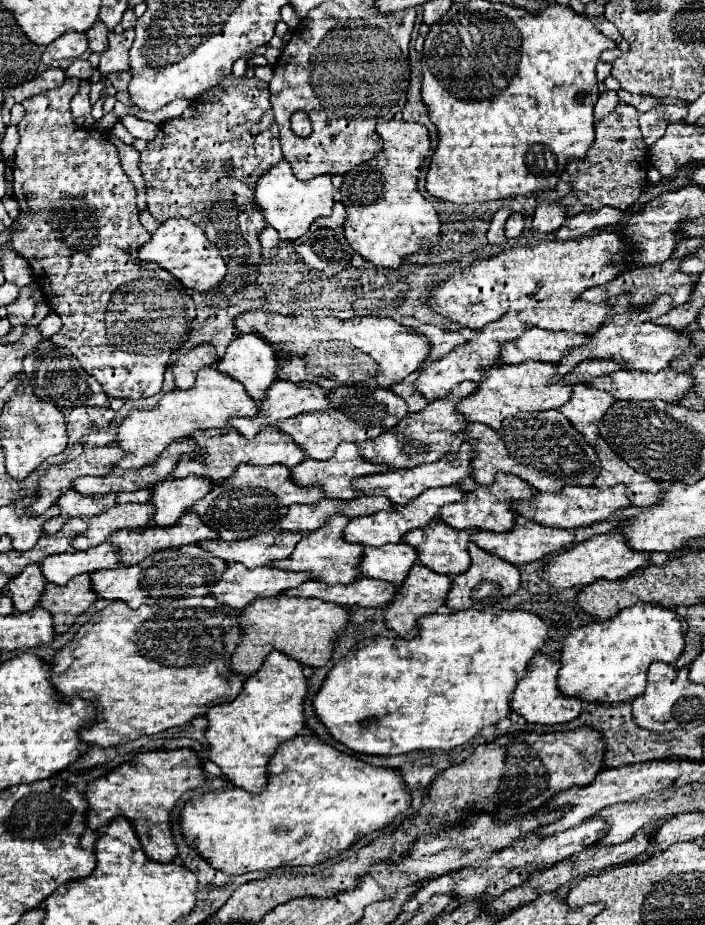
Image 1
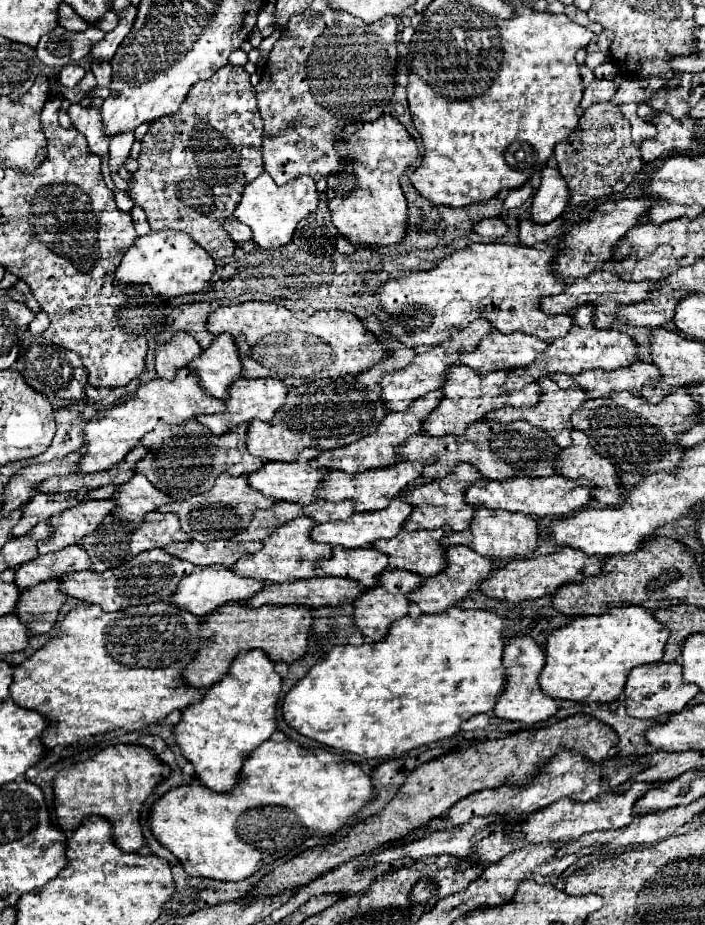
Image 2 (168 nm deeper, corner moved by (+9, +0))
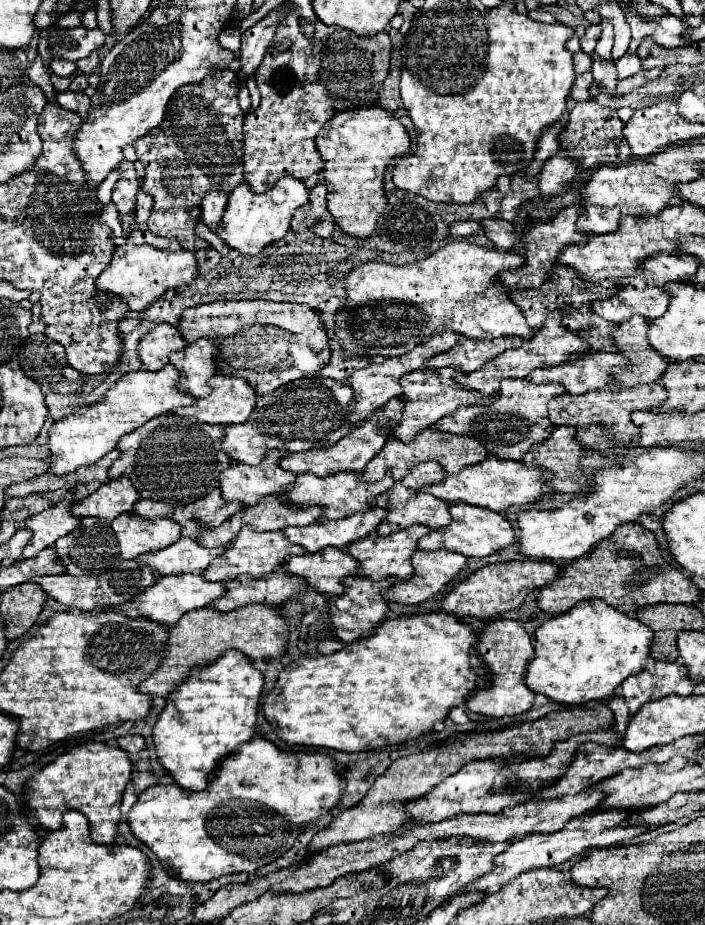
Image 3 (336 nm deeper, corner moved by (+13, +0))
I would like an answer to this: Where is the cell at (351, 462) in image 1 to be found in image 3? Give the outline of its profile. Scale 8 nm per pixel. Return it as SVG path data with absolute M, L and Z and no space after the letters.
M273 449L261 465L235 463L225 469L219 477L223 499L255 505L267 495L283 495L283 491L295 483L295 473L285 471L279 465L285 455L285 451Z

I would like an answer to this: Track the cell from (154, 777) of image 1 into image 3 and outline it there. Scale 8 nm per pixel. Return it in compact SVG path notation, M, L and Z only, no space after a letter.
M85 743L59 755L53 763L37 771L25 787L29 809L45 829L59 829L65 811L79 811L89 819L91 837L101 845L115 843L121 821L121 799L125 787L133 781L133 761L121 747L107 743Z

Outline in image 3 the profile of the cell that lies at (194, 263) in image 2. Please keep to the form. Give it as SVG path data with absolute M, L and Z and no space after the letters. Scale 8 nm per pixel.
M135 229L129 241L115 249L111 265L99 275L95 287L105 293L121 295L131 311L143 311L153 301L157 301L165 291L189 285L199 275L197 257L193 251L179 247L177 239L163 239L151 231Z

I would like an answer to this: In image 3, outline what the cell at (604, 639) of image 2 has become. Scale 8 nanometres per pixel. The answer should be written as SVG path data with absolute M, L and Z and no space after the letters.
M581 601L571 611L545 621L535 631L535 657L527 667L525 685L565 705L609 699L621 681L645 669L651 657L653 631L603 601Z

